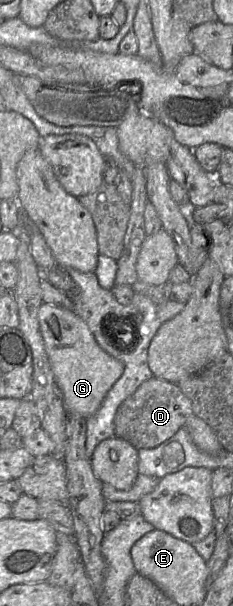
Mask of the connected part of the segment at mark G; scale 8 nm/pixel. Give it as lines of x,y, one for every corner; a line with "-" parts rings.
43,302
38,311
38,320
67,415
84,419
90,417
98,410
108,391
123,374
123,363
100,347
88,325
73,310

